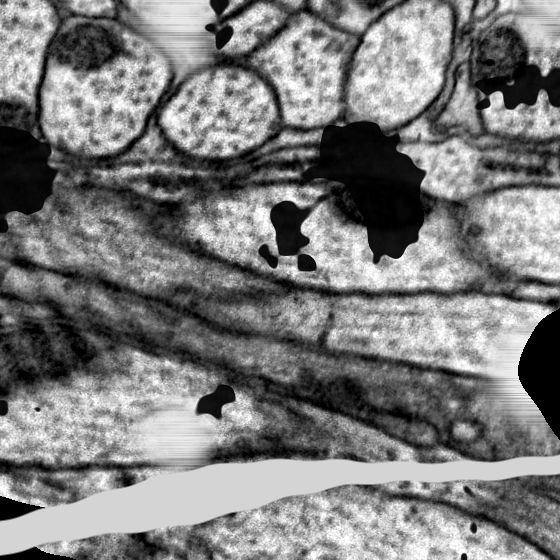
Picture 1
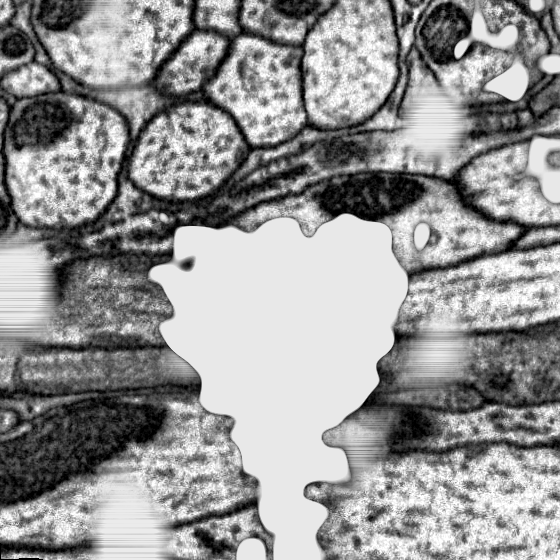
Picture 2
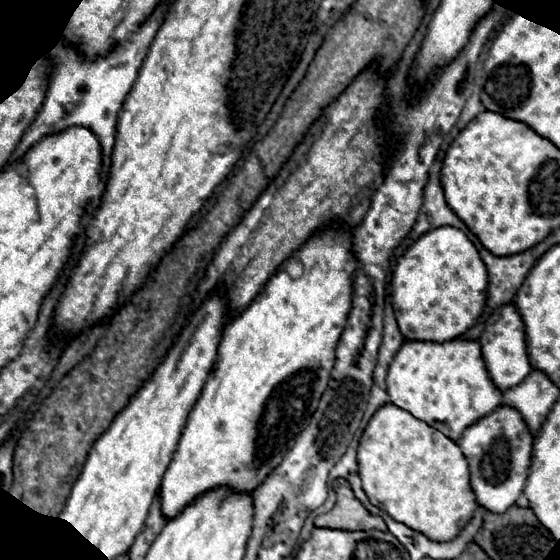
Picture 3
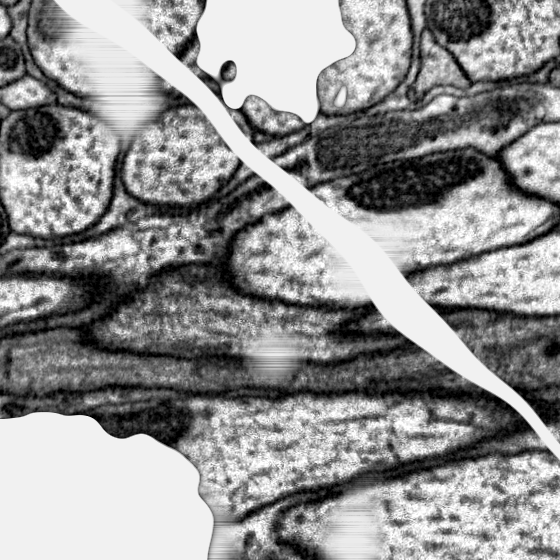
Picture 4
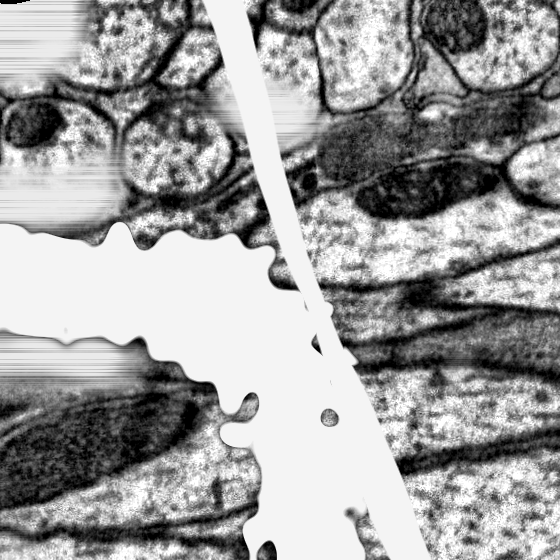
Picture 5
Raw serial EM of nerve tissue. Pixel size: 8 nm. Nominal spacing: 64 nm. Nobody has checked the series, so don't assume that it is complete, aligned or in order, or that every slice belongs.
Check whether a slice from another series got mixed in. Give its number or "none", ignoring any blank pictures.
none

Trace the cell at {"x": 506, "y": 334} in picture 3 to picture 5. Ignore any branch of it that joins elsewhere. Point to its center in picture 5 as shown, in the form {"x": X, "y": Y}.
{"x": 200, "y": 50}

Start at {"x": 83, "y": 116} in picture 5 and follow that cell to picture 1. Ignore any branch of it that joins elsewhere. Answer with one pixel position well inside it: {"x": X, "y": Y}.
{"x": 101, "y": 80}

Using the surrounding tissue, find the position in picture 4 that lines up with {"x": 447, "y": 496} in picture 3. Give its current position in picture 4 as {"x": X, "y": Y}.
{"x": 355, "y": 11}

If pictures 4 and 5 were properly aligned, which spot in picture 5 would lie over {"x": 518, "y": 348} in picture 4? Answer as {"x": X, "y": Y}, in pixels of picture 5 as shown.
{"x": 533, "y": 347}

